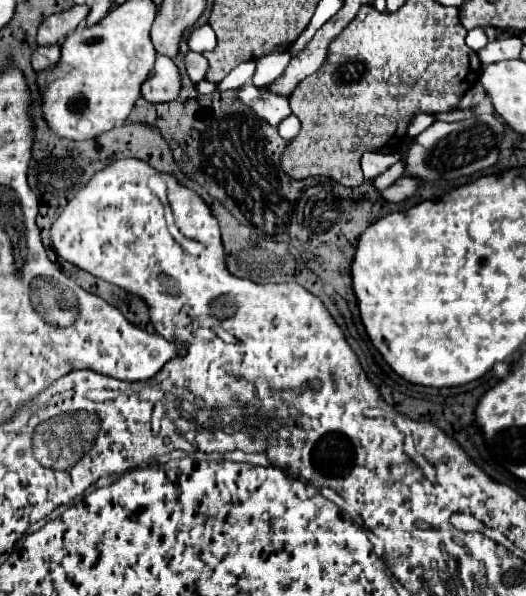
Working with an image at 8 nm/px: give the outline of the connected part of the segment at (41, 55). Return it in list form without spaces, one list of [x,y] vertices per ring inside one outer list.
[[[39,45],[33,55],[31,55],[31,63],[35,71],[43,71],[49,65],[55,65],[59,61],[61,55],[61,47],[59,45]]]

